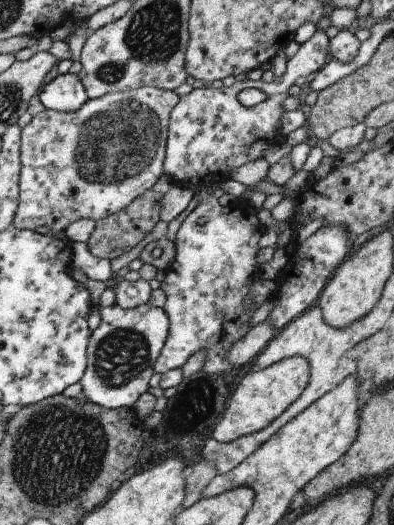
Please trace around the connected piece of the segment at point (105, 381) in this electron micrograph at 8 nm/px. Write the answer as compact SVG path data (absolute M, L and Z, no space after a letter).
M150 304L124 309L113 305L100 309L101 322L89 343L89 367L79 381L81 394L89 402L108 409L132 407L132 403L146 391L152 377L152 365L161 353L166 331L166 313Z

